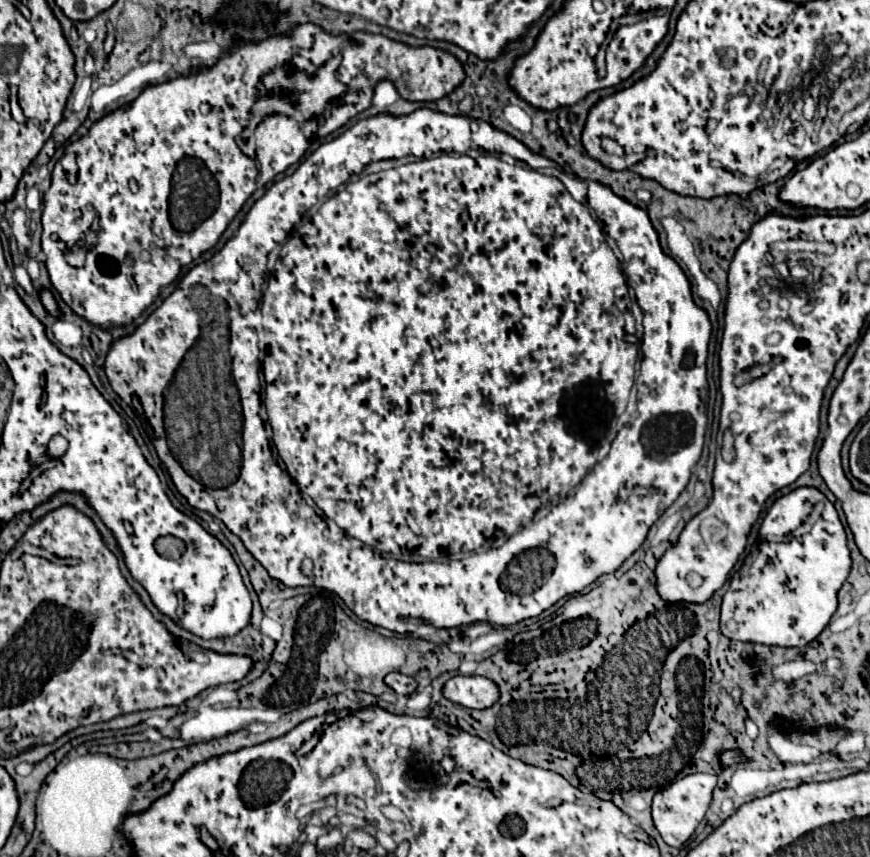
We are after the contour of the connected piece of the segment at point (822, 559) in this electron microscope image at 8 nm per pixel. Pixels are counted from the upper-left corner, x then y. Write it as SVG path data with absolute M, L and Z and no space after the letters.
M795 488L773 502L761 522L759 540L761 542L757 546L757 558L751 562L747 572L739 570L733 576L729 592L723 596L721 632L731 640L741 642L759 642L771 646L807 646L821 634L821 630L827 626L829 618L837 610L837 592L851 570L847 536L837 510L817 488Z

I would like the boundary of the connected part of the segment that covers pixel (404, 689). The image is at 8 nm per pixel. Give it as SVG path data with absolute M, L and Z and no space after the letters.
M391 672L385 682L397 692L397 694L403 694L403 696L409 696L415 692L417 688L417 682L411 678L411 676L405 676L405 674L399 674L399 672Z

